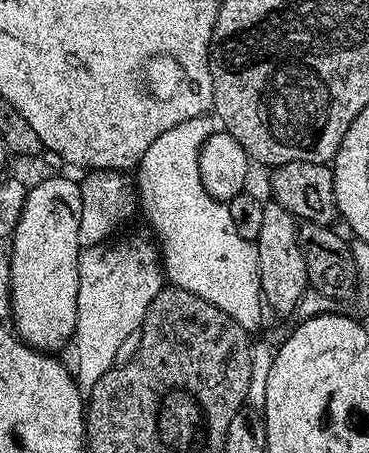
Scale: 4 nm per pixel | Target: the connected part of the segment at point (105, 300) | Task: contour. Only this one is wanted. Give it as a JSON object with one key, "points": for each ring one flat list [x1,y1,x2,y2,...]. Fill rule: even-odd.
{"points":[[122,238,119,242,106,240,101,244,87,245,78,256,78,316,72,339,74,358,78,361,76,381,83,395,93,395,96,384,105,374,115,369,117,353,132,332,141,329,144,316,152,300,164,289,162,262,158,250,142,238]]}

